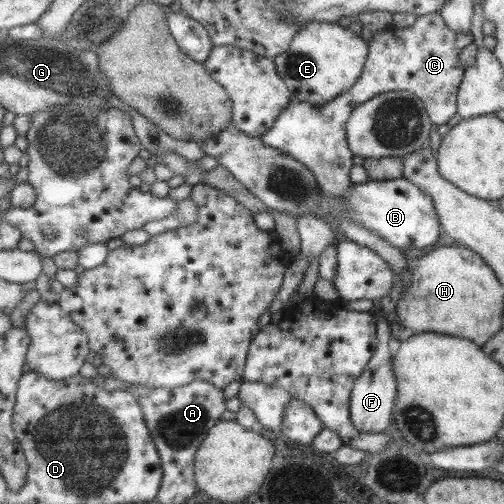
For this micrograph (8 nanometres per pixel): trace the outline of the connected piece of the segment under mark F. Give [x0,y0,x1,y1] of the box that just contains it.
[348,310,396,433]

